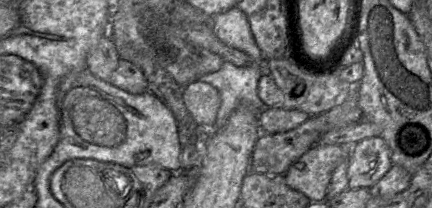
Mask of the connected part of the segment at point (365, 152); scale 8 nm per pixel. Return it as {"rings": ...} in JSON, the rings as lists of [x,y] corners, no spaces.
{"rings":[[[380,137],[363,139],[351,147],[348,189],[369,189],[392,167],[390,148]]]}

